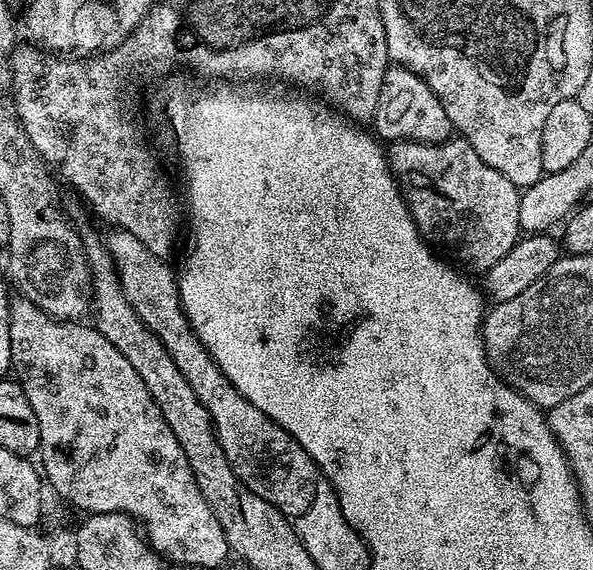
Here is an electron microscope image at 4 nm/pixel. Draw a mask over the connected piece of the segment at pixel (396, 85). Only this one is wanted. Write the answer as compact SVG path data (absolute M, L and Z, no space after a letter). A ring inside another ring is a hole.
M398 66L388 67L377 97L373 132L380 141L418 140L420 144L441 144L452 139L453 129L439 100L420 76Z

